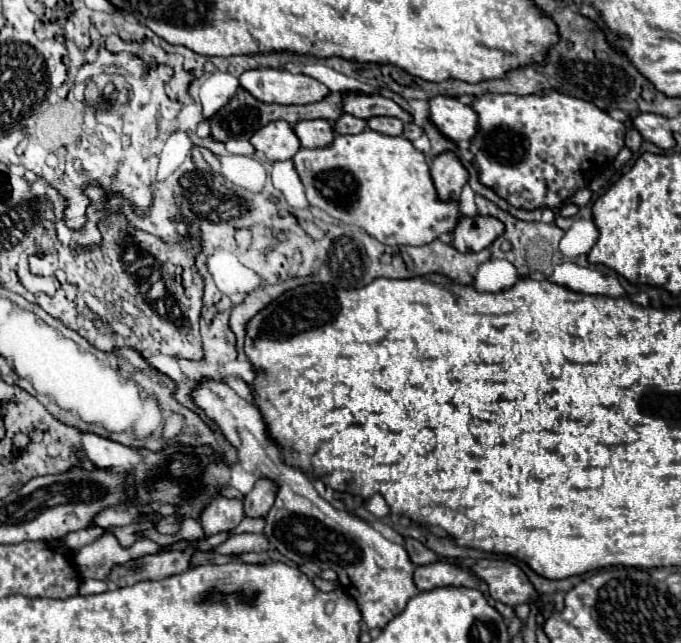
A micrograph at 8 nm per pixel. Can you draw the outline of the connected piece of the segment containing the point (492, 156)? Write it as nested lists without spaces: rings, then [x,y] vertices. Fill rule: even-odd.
[[[542,91],[534,95],[484,93],[478,95],[470,107],[478,113],[478,129],[468,147],[468,153],[474,157],[472,165],[478,171],[478,179],[484,187],[496,191],[516,209],[560,209],[578,189],[588,185],[586,173],[594,165],[614,159],[624,147],[626,127],[622,121],[612,119],[588,101],[568,97],[558,91]]]

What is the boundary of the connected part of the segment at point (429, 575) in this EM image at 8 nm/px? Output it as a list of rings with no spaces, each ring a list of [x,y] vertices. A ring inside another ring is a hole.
[[[438,561],[432,565],[416,567],[414,583],[420,591],[434,589],[436,585],[464,585],[464,587],[478,587],[480,579],[472,577],[466,569],[450,565],[446,561]]]

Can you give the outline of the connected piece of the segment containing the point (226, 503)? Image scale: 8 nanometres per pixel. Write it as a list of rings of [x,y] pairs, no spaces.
[[[220,497],[211,502],[201,515],[201,526],[205,533],[215,535],[220,531],[230,531],[242,521],[242,501]]]

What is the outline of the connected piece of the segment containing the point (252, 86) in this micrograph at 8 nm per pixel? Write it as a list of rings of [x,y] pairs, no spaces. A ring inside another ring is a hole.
[[[276,69],[244,71],[240,85],[258,101],[278,105],[316,103],[330,93],[326,85],[308,75],[292,75]]]

